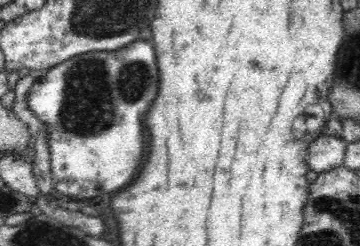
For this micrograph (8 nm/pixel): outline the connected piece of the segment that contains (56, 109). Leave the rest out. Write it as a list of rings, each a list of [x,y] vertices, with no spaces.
[[[135,40],[131,42],[131,46],[115,52],[79,54],[49,70],[29,88],[29,110],[41,120],[41,124],[47,126],[45,130],[51,152],[51,172],[57,192],[83,202],[83,198],[95,198],[99,194],[115,192],[133,182],[147,146],[147,130],[141,120],[145,120],[147,112],[151,110],[159,86],[155,52],[157,50],[153,48],[153,44]]]

